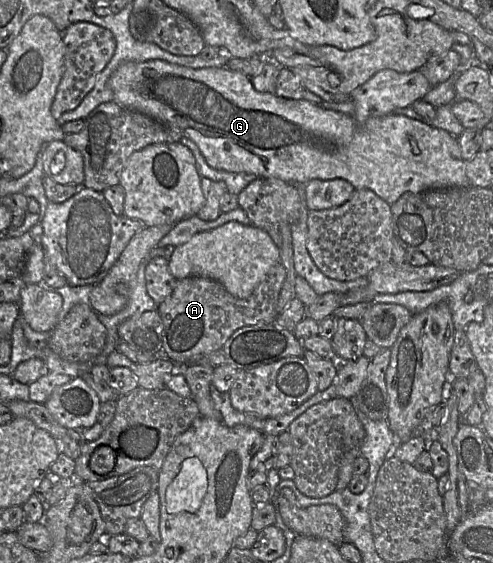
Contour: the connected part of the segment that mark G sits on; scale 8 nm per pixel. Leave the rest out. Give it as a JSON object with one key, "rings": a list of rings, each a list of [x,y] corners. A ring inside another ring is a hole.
{"rings":[[[162,60],[124,62],[111,75],[109,86],[114,94],[113,102],[143,113],[191,139],[207,164],[216,170],[275,178],[295,185],[306,185],[313,179],[340,178],[350,182],[356,190],[373,191],[390,205],[407,192],[471,186],[466,175],[466,161],[461,159],[458,137],[406,116],[371,117],[358,124],[351,115],[310,101],[258,92],[251,79],[226,67],[193,69]]]}

